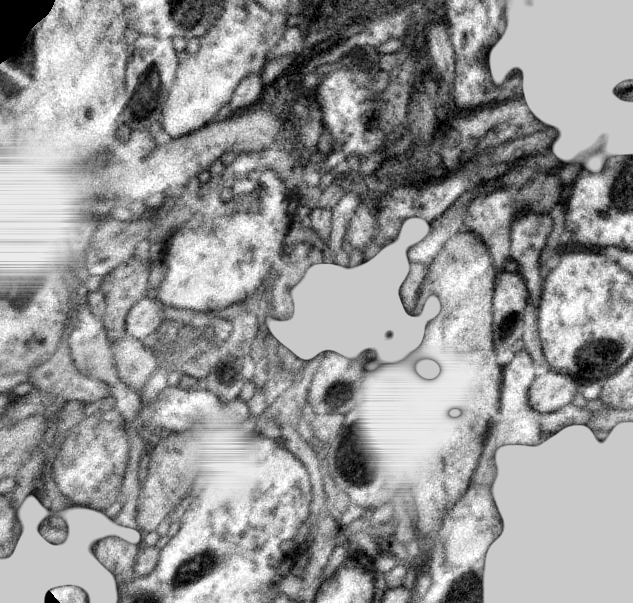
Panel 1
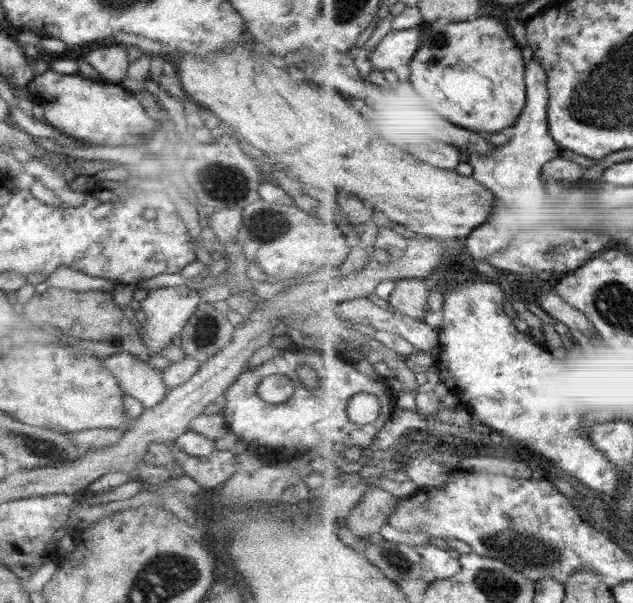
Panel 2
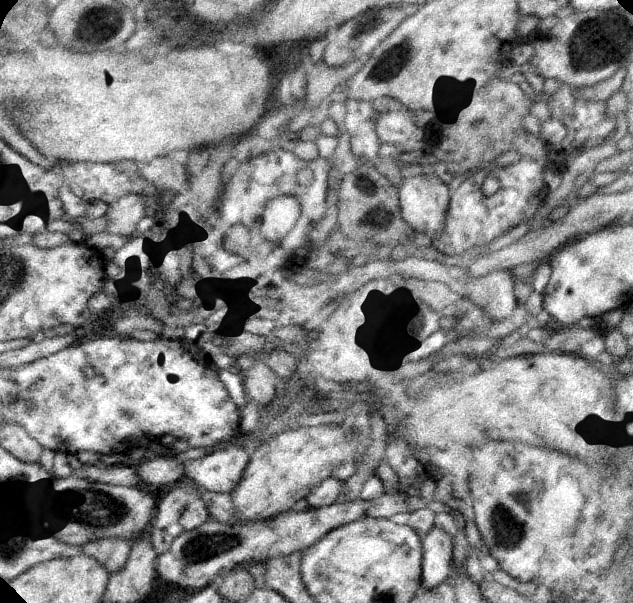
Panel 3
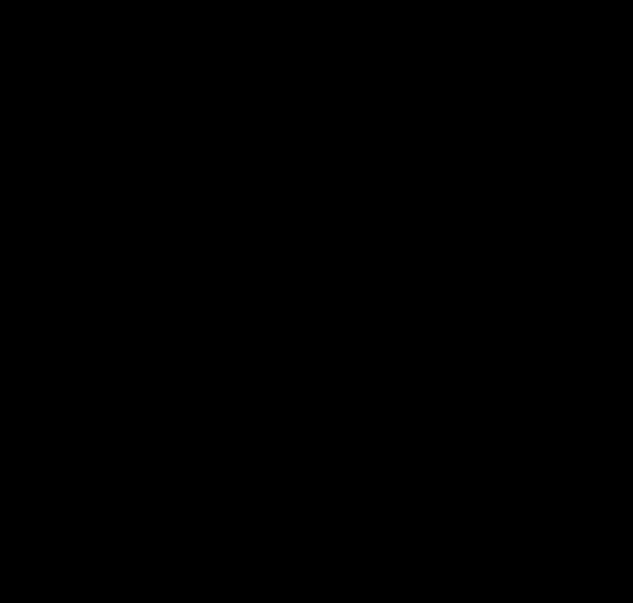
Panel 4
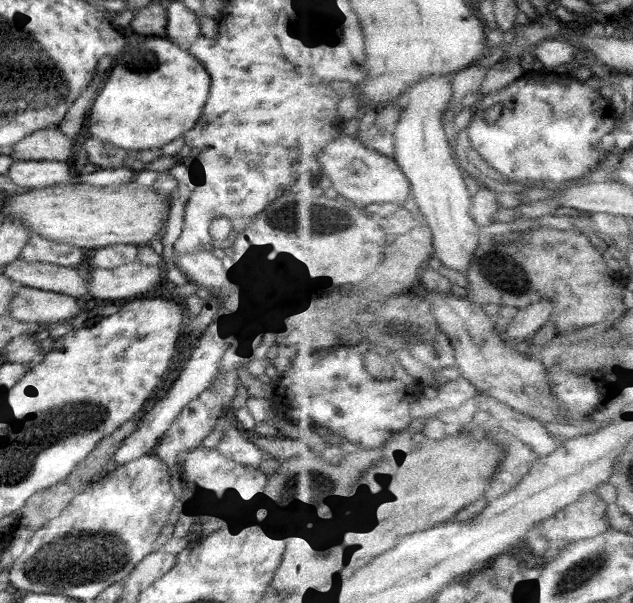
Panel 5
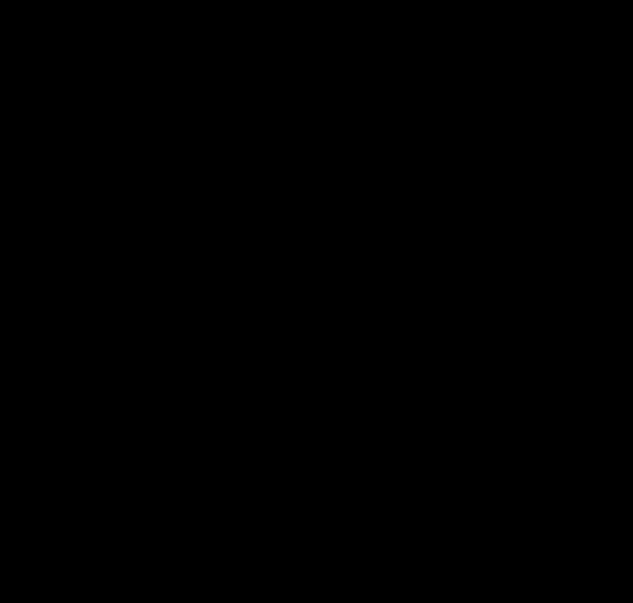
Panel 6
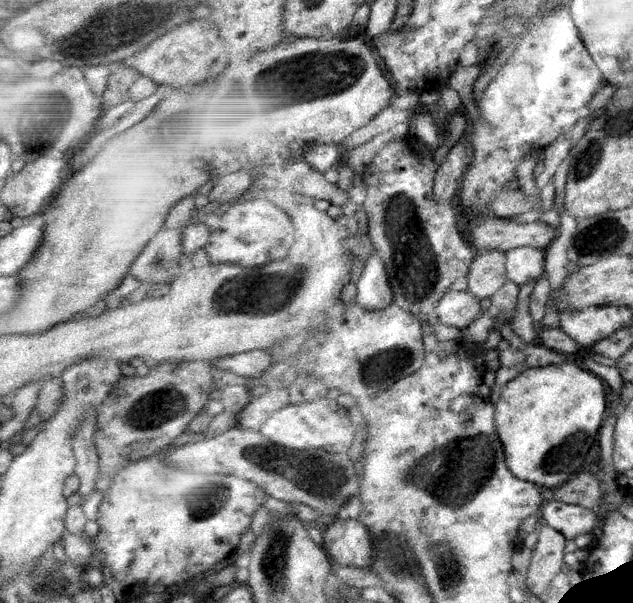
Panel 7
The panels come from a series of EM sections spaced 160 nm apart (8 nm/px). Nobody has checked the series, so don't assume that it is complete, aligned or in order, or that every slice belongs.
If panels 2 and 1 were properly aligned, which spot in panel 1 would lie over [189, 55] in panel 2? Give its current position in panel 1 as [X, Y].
[443, 548]

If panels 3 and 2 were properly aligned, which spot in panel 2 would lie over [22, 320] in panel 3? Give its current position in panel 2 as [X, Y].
[534, 501]

